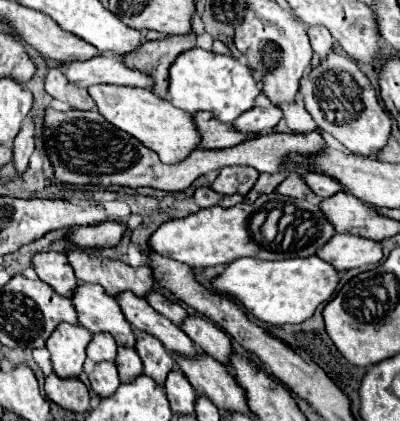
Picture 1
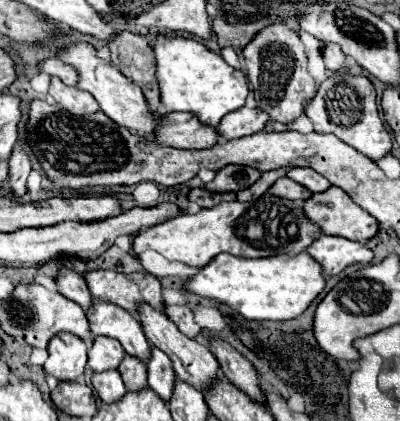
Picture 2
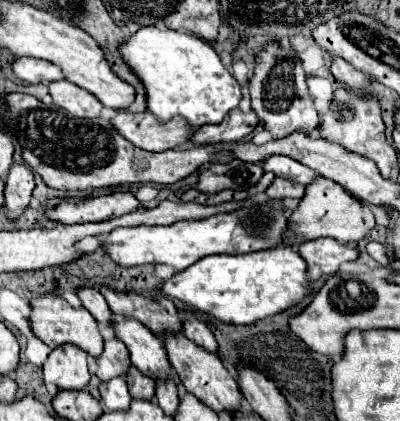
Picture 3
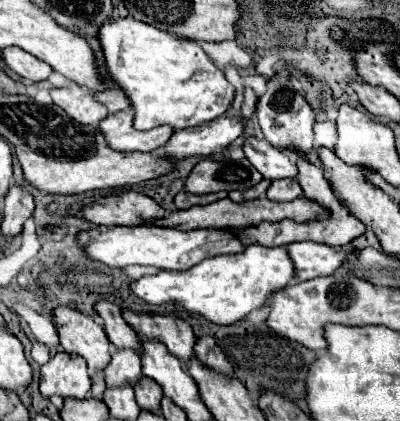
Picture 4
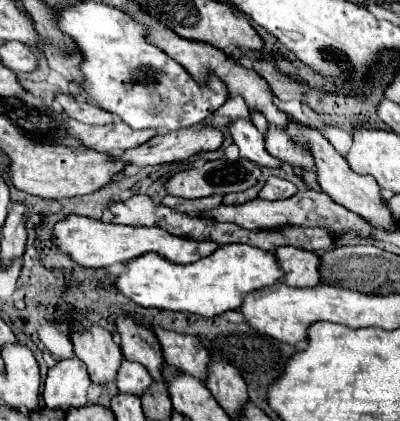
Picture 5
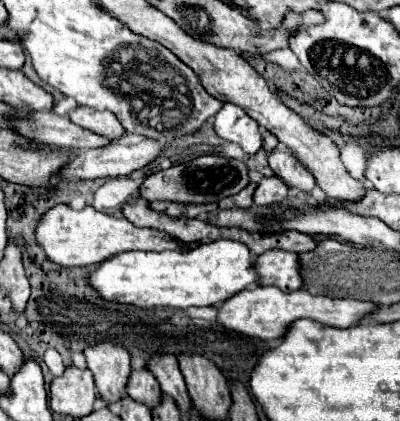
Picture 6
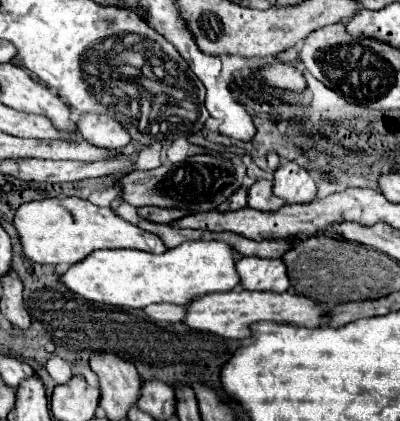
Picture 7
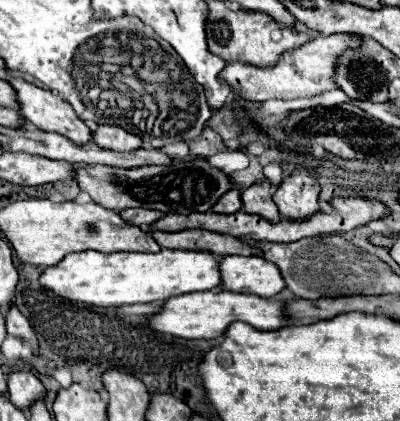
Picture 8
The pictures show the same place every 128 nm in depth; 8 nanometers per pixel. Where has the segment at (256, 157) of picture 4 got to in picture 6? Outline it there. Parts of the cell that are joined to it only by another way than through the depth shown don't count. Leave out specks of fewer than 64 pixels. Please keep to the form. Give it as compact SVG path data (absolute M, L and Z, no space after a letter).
M226 102L220 108L220 112L214 116L214 130L220 138L240 144L246 154L254 154L262 146L262 138L260 138L256 120L252 120L236 104Z

